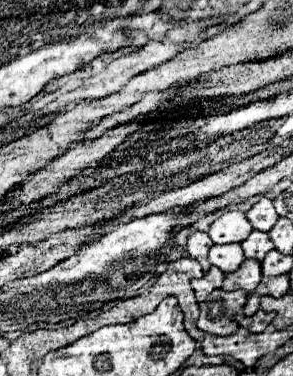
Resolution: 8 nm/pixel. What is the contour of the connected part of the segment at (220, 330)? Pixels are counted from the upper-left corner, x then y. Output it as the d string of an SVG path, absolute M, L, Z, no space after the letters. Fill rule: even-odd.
M213 290L213 294L209 294L209 298L205 298L205 302L199 304L201 316L197 320L197 326L215 336L235 334L239 328L235 316L243 312L245 302L247 294L243 290Z

